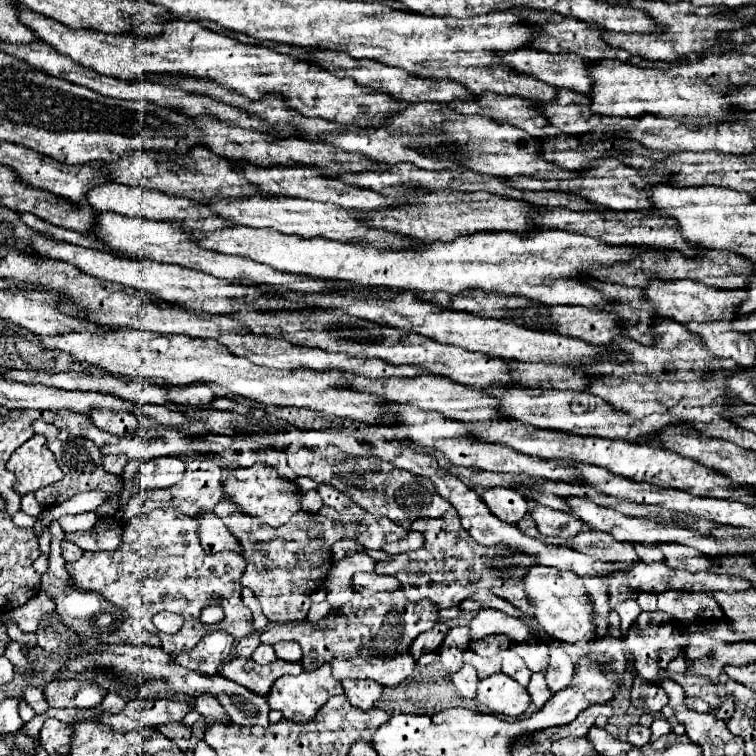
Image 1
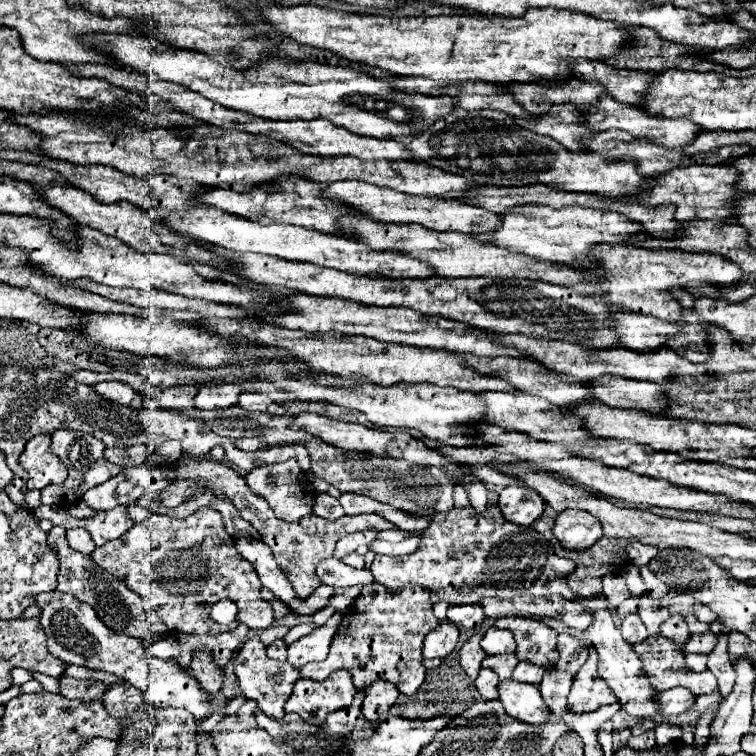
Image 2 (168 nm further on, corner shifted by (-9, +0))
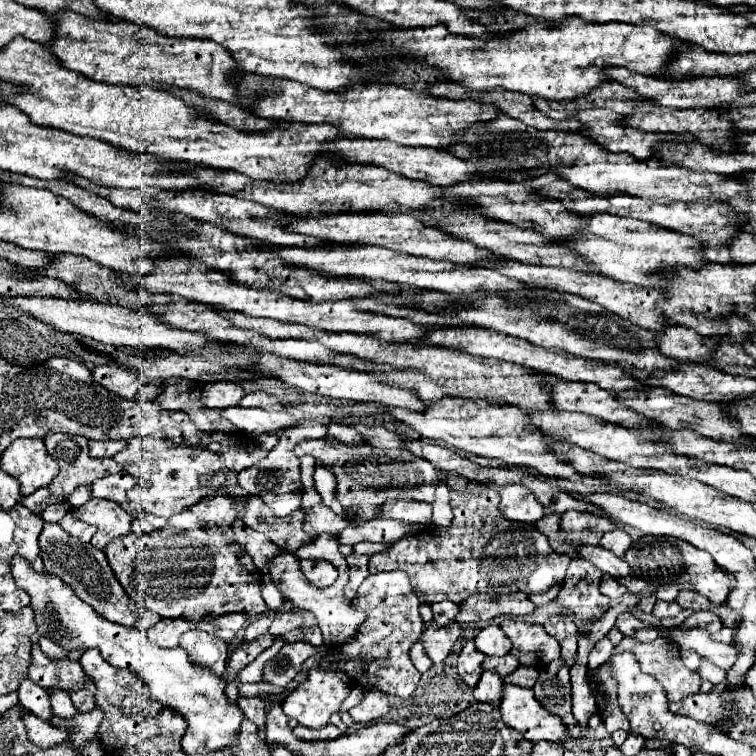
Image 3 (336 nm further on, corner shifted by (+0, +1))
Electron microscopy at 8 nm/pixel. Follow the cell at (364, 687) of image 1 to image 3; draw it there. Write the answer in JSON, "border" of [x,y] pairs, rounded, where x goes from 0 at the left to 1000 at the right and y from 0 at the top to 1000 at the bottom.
{"border":[[[484,914],[479,930],[466,935],[460,943],[471,956],[492,956],[513,943],[513,919],[505,914]]]}

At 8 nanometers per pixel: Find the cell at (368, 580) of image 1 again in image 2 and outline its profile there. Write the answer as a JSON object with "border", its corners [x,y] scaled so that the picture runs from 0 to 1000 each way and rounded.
{"border":[[[446,738],[427,741],[419,751],[419,762],[427,772],[435,772],[440,778],[462,778],[462,775],[485,775],[493,772],[493,759],[488,754],[472,754],[459,746],[454,746]]]}

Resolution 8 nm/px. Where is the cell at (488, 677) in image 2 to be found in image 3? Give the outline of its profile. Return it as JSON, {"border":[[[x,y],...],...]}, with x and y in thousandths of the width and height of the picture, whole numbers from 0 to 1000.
{"border":[[[640,888],[632,906],[627,909],[630,927],[659,933],[659,925],[664,925],[664,898],[656,888]]]}

